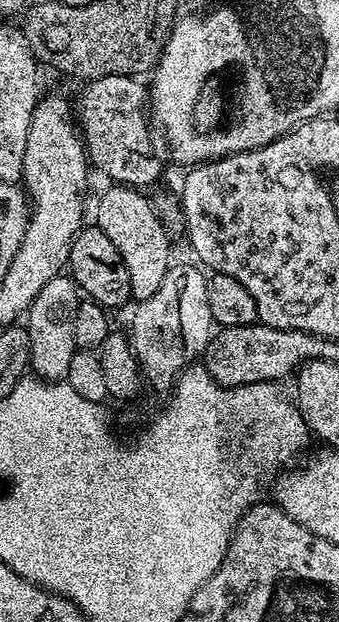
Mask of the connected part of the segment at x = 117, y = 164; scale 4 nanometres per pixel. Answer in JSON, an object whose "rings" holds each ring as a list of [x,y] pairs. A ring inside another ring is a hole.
{"rings":[[[106,76],[82,85],[83,93],[77,100],[77,127],[87,148],[87,159],[99,172],[108,176],[108,181],[125,184],[128,188],[140,190],[153,183],[163,172],[163,160],[155,153],[155,144],[151,141],[152,129],[149,127],[149,92],[144,81],[134,76]]]}

